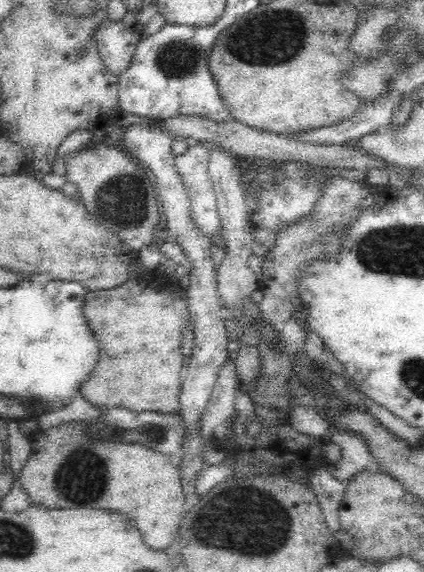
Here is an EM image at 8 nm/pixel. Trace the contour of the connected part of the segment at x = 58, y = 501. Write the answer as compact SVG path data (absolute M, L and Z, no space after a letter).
M84 421L65 422L31 433L32 451L19 481L32 504L52 510L82 506L120 512L142 532L148 548L164 550L186 512L176 459L138 444L89 440L82 435L84 428Z

